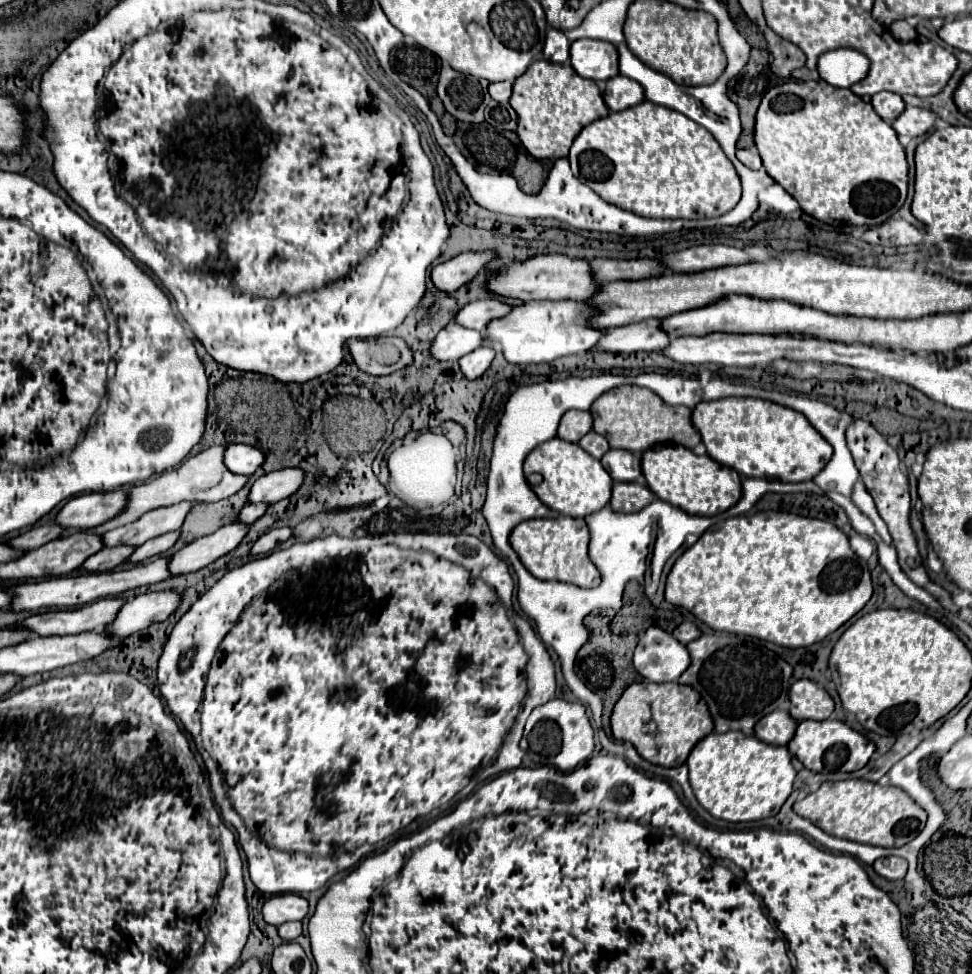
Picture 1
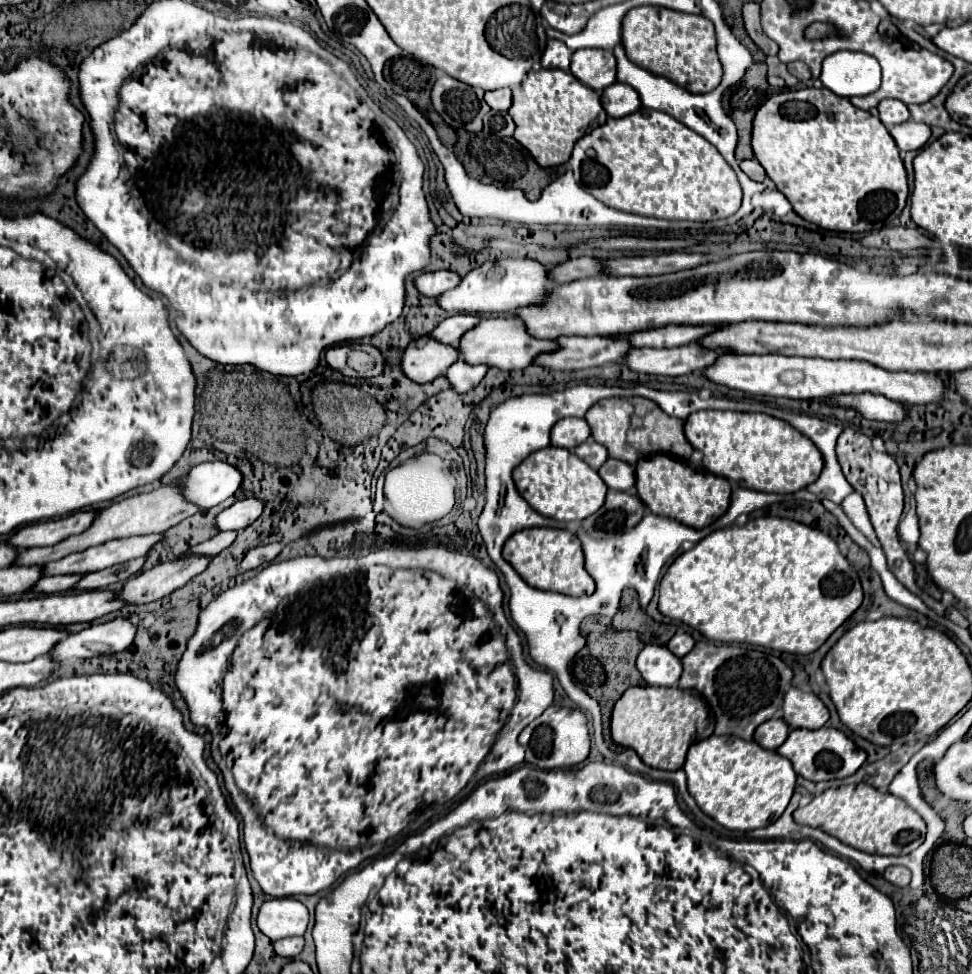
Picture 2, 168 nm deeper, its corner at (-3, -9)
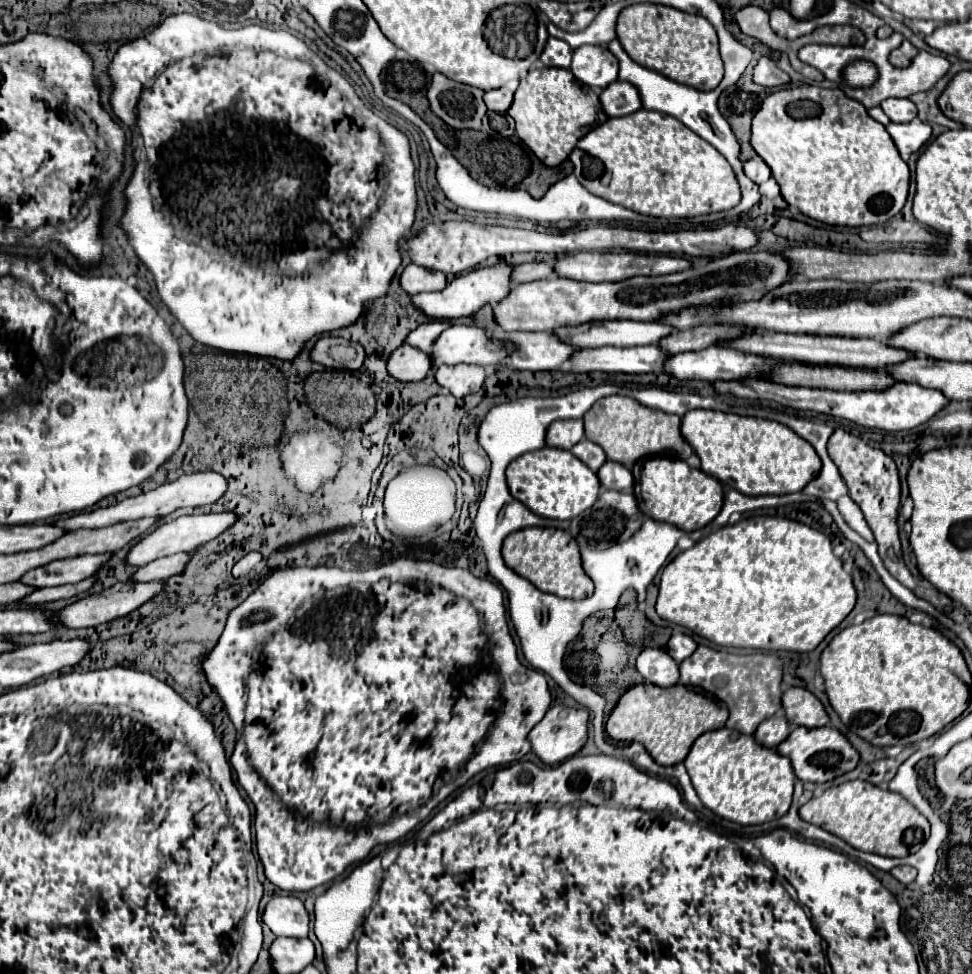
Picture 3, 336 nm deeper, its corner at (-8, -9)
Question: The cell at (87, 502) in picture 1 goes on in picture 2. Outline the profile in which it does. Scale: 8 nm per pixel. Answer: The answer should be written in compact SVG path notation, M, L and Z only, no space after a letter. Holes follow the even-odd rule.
M81 510L81 512L75 512L75 514L59 518L59 520L47 520L47 522L23 526L7 540L7 544L17 550L35 548L35 546L53 546L53 544L81 532L83 528L89 528L95 514L97 514L95 510Z

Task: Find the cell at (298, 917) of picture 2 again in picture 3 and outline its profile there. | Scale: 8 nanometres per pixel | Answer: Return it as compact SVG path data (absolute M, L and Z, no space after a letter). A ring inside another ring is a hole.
M276 896L262 914L264 924L276 936L306 938L310 930L310 914L296 896Z

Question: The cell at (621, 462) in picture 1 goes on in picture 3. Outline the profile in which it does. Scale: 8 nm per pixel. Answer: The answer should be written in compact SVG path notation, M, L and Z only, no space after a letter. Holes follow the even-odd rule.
M610 460L598 470L598 478L606 490L632 490L634 486L632 472L626 466Z

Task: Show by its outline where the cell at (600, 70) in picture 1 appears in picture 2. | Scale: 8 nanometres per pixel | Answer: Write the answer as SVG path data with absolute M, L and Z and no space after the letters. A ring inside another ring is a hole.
M575 50L571 56L571 74L585 86L601 92L615 82L615 56L609 50Z

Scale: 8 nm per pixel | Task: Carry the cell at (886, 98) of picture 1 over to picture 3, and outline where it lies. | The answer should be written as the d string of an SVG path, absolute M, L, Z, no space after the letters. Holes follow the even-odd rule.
M886 98L880 106L892 122L910 122L916 118L916 106L908 98Z

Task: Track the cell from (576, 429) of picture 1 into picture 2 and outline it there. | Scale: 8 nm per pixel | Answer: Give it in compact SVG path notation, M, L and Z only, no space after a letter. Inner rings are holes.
M561 418L551 430L551 444L573 450L591 436L589 424L583 418Z

